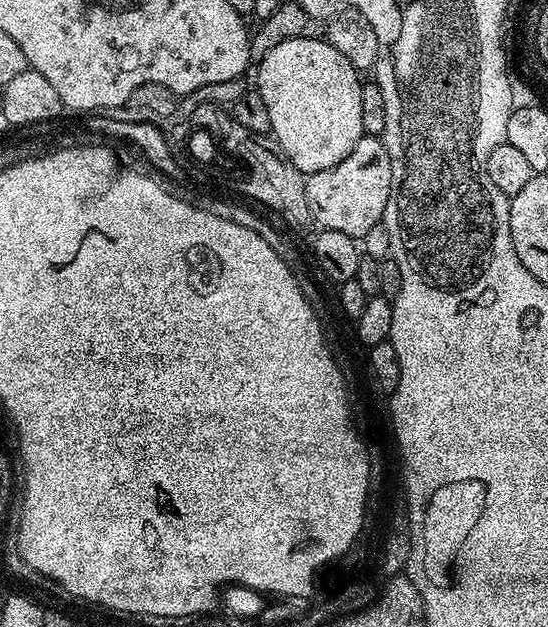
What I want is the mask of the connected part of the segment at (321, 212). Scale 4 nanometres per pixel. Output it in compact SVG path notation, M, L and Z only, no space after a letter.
M361 136L343 163L335 163L335 167L327 171L308 174L305 190L307 207L320 228L343 231L343 235L361 239L371 227L383 221L387 199L391 199L391 159L384 140Z

